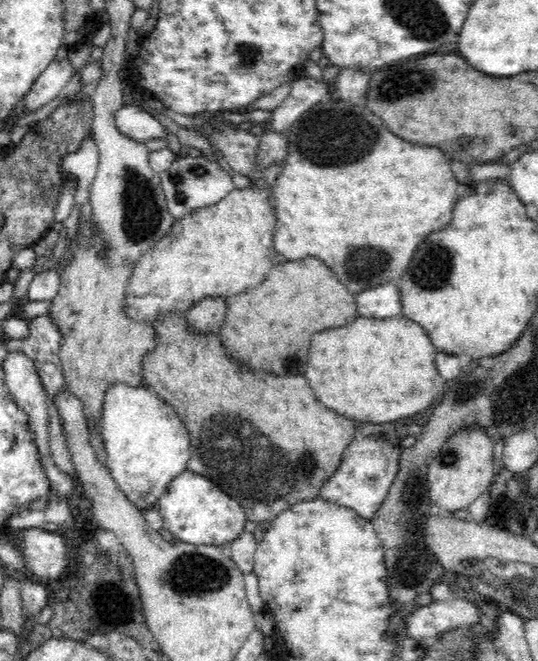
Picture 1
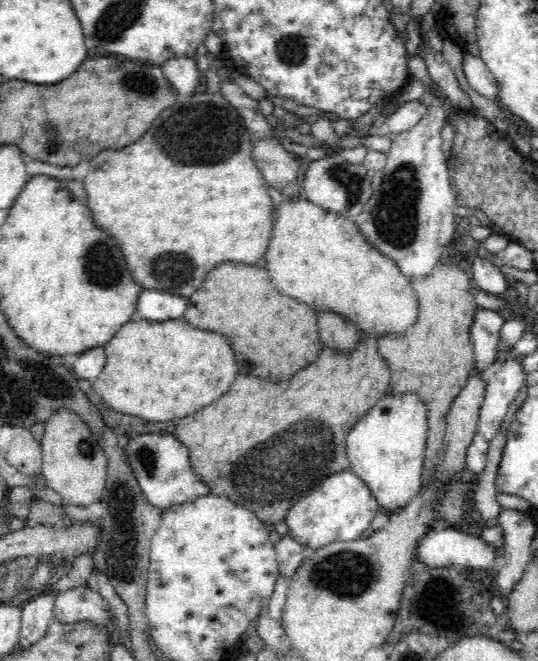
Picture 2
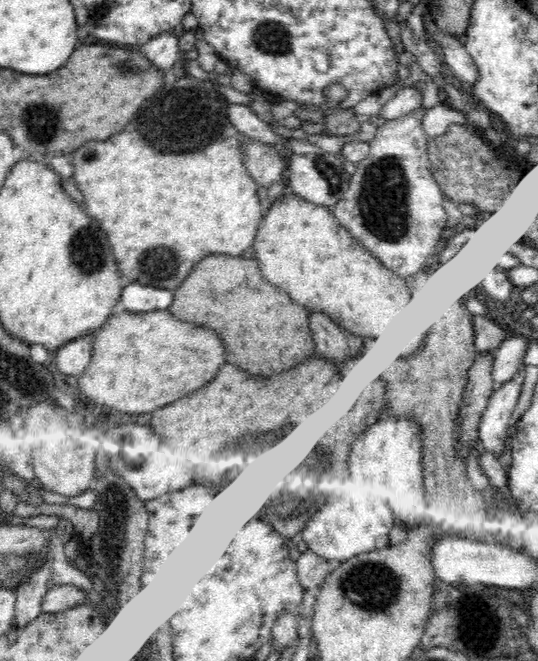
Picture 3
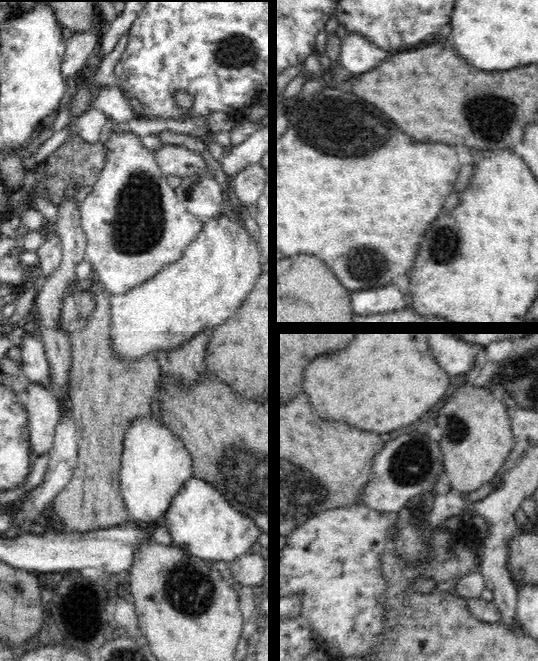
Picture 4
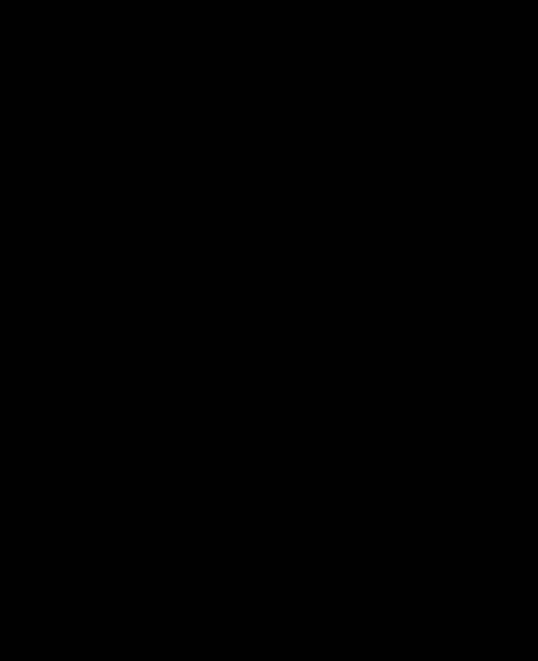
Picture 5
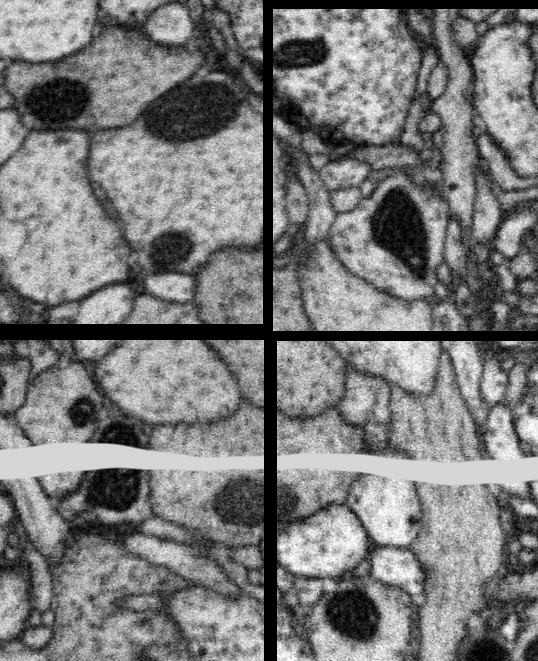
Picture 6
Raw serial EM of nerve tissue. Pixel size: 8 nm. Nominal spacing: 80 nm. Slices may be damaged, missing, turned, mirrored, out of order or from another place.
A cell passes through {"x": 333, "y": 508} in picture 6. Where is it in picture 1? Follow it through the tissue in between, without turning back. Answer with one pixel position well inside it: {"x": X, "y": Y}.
{"x": 196, "y": 512}

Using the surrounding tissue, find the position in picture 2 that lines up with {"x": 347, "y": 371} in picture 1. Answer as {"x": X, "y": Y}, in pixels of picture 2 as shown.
{"x": 191, "y": 370}

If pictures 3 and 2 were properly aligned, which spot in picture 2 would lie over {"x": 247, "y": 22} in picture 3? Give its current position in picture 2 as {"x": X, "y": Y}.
{"x": 270, "y": 37}

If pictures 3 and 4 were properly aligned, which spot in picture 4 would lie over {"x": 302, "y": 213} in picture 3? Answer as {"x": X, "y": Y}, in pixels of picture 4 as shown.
{"x": 220, "y": 225}

